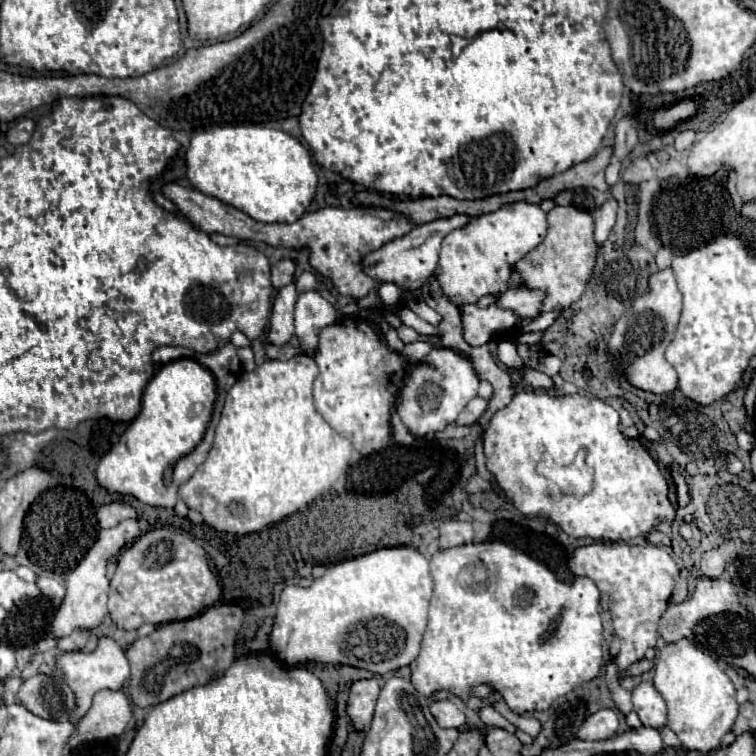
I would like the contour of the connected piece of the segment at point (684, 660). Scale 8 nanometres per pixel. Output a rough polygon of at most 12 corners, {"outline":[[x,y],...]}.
{"outline":[[687,640],[659,650],[653,686],[687,750],[737,718],[733,682]]}

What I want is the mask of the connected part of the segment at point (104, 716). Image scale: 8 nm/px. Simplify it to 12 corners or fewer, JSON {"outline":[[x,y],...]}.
{"outline":[[99,690],[67,746],[113,740],[133,720],[125,690]]}

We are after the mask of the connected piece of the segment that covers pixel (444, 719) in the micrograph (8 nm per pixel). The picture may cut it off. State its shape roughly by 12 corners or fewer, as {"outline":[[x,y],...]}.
{"outline":[[451,700],[431,702],[441,728],[463,728],[465,714]]}

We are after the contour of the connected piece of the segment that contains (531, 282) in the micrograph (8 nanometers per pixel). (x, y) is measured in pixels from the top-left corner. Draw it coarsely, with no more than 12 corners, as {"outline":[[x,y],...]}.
{"outline":[[548,213],[543,242],[515,266],[547,294],[541,312],[577,302],[593,274],[593,218]]}

